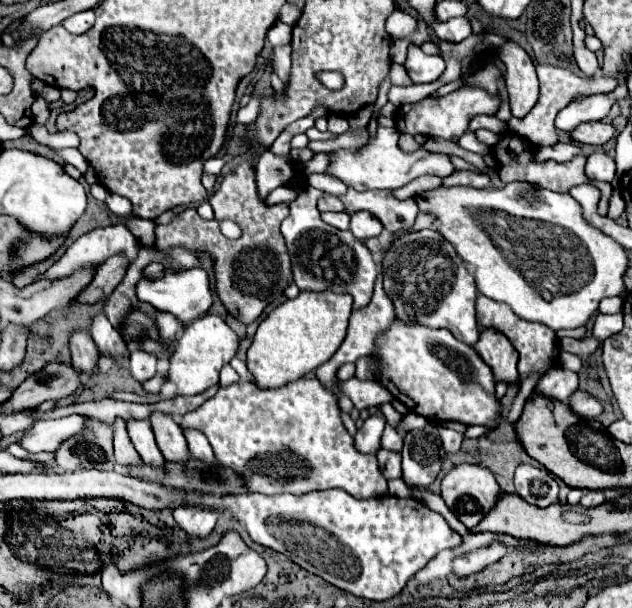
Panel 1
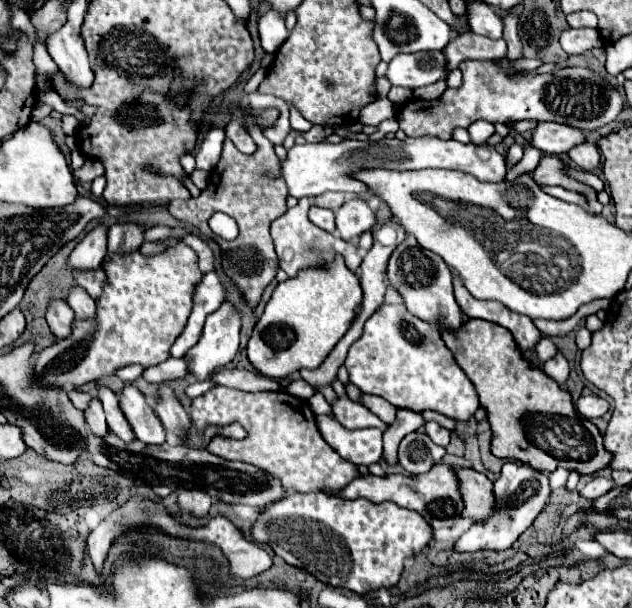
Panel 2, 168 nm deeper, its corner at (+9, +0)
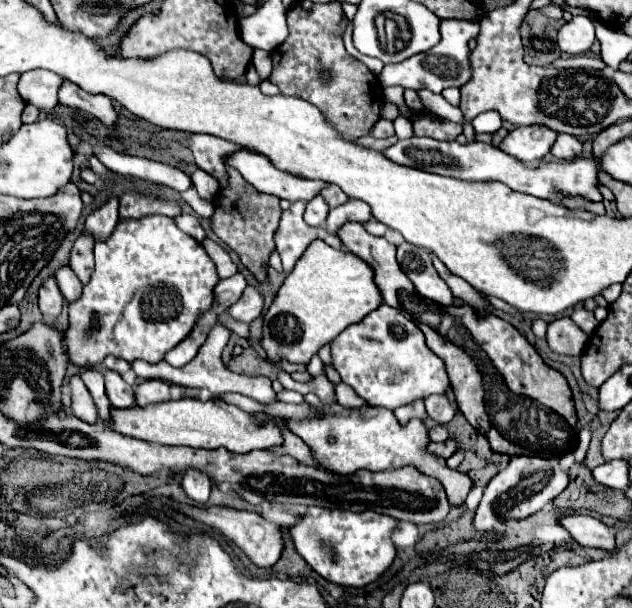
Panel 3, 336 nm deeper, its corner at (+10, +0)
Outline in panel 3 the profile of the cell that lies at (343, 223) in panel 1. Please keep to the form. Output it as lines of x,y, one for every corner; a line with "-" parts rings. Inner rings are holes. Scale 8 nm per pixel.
317,194
313,200
307,202
307,208
305,208
305,222
309,226
323,226
325,220
327,220
327,214
329,214
329,206
325,202
325,198
321,194

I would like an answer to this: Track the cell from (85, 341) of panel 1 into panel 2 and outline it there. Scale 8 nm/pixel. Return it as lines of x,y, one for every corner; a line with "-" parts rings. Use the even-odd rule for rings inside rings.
56,302
50,304
48,312
46,312
46,320
50,324
52,334
58,340
64,340
72,334
72,324
74,324
74,312
70,310
70,306
66,302

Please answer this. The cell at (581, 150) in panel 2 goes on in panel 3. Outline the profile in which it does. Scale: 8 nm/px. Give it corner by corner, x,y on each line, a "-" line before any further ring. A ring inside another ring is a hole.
559,134
549,150
549,154
557,160
573,160
577,156
581,156
581,142
569,134

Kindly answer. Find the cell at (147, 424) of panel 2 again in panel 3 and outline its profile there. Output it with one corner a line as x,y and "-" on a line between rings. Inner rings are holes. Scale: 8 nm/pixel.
105,370
103,376
105,376
105,392
113,406
129,408
135,404
133,402
133,386
129,386
117,372

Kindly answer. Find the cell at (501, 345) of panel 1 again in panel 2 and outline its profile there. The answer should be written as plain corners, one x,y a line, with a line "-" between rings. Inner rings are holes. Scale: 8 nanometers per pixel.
468,320
458,332
442,332
442,336
460,368
476,386
480,404
488,410
494,456
530,464
540,472
566,468
582,476
610,466
614,456
604,448
600,430
574,410
560,408
560,398
570,398
570,394
522,358
506,328
486,320

